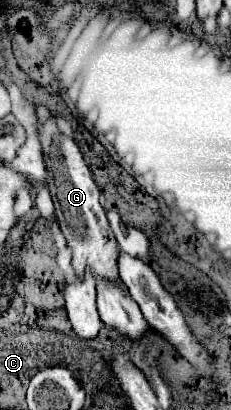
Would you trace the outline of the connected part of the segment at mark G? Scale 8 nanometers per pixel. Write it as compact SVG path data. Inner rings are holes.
M39 114L39 124L37 132L41 138L43 154L45 154L45 164L49 172L49 190L53 194L55 202L55 216L61 226L61 232L67 240L67 246L71 248L71 264L75 270L75 276L83 280L85 270L89 268L95 278L105 278L111 282L119 280L117 272L117 258L119 258L119 246L113 236L113 230L105 218L105 210L99 202L99 188L91 178L91 172L83 160L83 154L79 146L71 140L65 138L53 116L43 116Z

